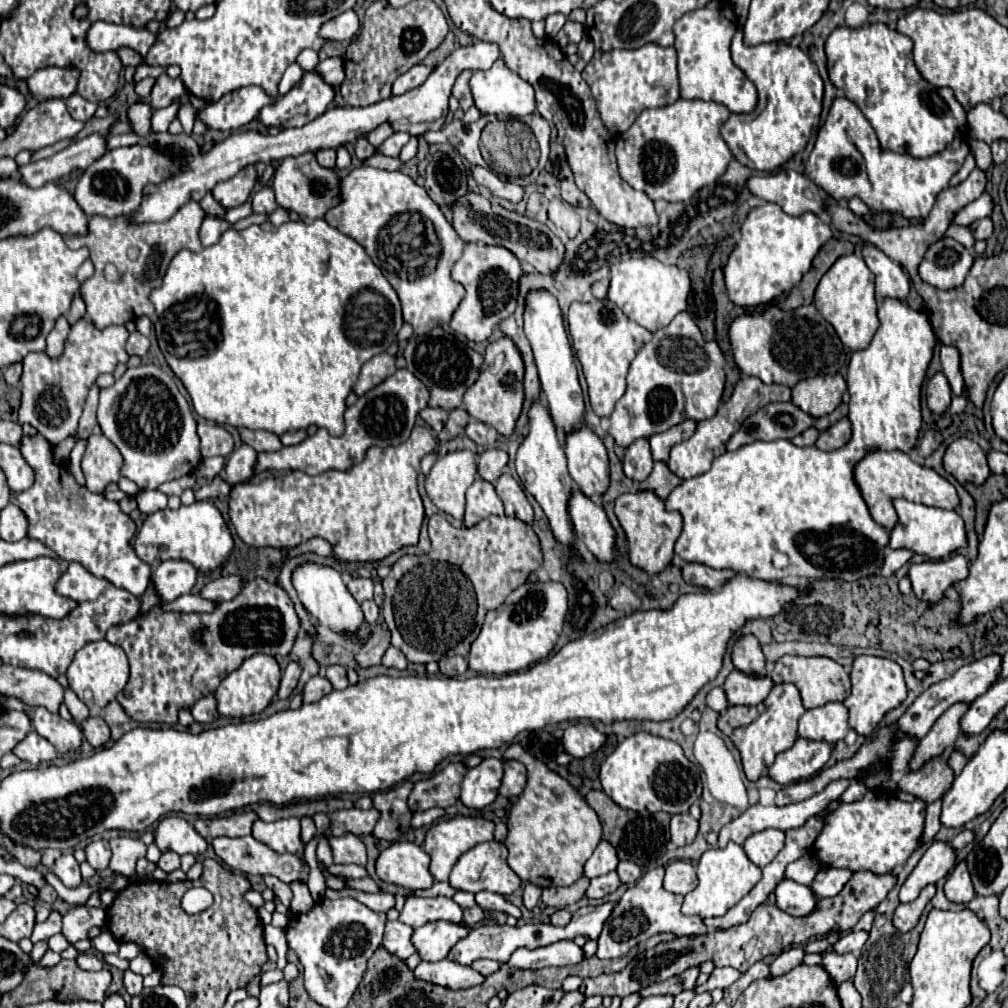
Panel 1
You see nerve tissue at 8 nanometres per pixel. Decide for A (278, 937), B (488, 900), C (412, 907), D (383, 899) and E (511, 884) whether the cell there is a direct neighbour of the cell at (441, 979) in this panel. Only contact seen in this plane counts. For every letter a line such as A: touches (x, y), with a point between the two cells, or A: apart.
A: apart
B: apart
C: apart
D: apart
E: apart

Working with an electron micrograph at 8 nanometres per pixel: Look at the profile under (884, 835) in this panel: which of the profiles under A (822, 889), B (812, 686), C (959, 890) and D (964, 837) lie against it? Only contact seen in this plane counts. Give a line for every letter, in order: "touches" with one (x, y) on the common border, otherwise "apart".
A: touches (837, 868)
B: apart
C: apart
D: apart

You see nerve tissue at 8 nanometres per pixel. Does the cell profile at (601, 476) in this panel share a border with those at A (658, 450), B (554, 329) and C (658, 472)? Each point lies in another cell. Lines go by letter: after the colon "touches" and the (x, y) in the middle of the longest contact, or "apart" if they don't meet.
A: apart
B: touches (572, 428)
C: apart

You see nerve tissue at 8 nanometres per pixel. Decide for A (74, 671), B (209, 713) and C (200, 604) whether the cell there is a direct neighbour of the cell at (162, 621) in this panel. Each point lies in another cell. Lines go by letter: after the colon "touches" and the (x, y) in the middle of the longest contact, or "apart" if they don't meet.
A: touches (127, 662)
B: touches (200, 698)
C: touches (187, 612)

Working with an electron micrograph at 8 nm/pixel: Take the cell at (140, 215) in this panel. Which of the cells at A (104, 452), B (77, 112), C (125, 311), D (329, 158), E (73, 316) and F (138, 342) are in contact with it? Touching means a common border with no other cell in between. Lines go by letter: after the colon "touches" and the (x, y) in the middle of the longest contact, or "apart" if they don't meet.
A: apart
B: apart
C: touches (160, 221)
D: touches (325, 148)
E: apart
F: apart

